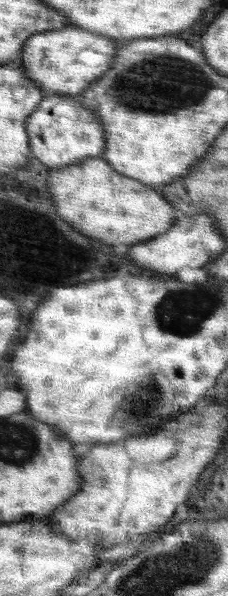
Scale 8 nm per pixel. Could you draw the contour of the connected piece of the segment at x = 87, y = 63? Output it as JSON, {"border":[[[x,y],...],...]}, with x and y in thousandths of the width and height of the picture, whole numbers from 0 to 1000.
{"border":[[[303,42],[127,62],[92,82],[88,99],[110,114],[110,128],[127,128],[154,143],[171,141],[202,159],[325,161],[417,139],[487,112],[513,79],[557,76],[570,69],[496,65]]]}

